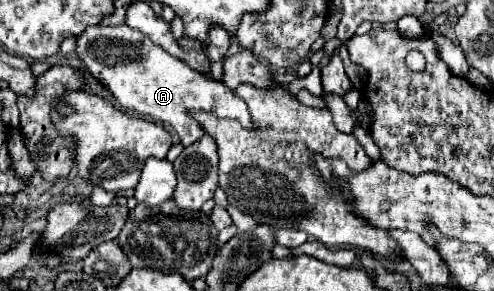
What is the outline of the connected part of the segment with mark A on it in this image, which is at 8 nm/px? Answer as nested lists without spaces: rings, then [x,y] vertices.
[[[126,24],[86,26],[76,38],[76,56],[84,62],[86,72],[102,88],[110,90],[122,108],[170,124],[184,146],[204,136],[196,120],[190,116],[190,110],[212,112],[218,118],[236,118],[242,126],[252,126],[244,100],[234,96],[230,88],[192,70],[186,62],[180,62],[180,58],[172,58],[168,52],[160,50],[160,46],[152,44],[146,34],[140,34]]]

